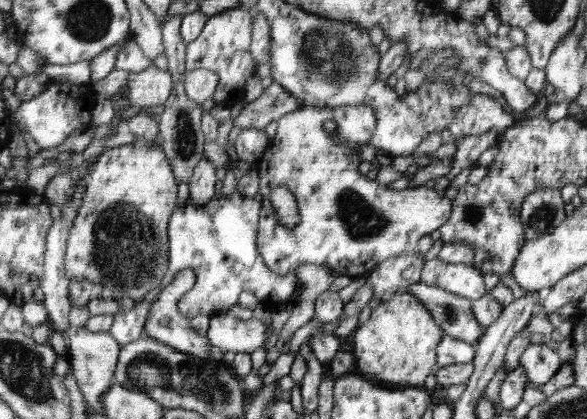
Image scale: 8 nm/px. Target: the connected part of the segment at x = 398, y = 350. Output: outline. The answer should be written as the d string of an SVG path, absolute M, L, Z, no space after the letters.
M394 293L387 301L375 304L369 320L359 324L354 334L353 374L360 374L387 387L404 388L424 386L424 380L437 366L436 348L444 336L444 329L436 325L422 301L410 293Z

